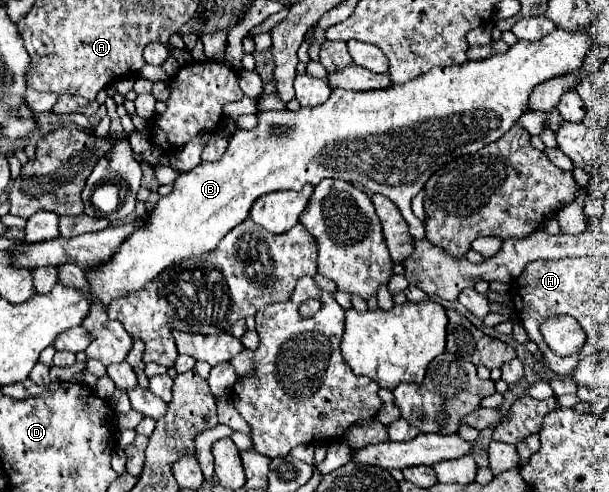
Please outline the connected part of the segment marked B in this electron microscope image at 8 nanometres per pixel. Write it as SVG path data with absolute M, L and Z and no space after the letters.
M588 28L584 30L578 30L578 32L562 32L562 30L554 30L552 34L544 36L544 40L540 42L516 42L514 46L510 46L510 50L506 54L498 54L498 56L492 56L492 58L486 58L486 60L478 60L478 62L464 62L464 64L456 64L456 66L446 66L446 68L432 68L428 74L420 76L420 78L414 78L412 82L406 82L402 86L390 86L390 88L384 88L384 90L370 90L370 92L356 92L356 90L344 90L344 88L332 88L332 94L330 98L316 106L316 108L300 108L298 112L290 112L290 110L270 110L270 112L260 112L258 114L258 126L252 128L252 130L236 130L236 134L230 138L230 146L226 150L226 154L218 160L218 162L200 162L196 168L192 168L190 172L184 172L176 182L174 182L174 192L170 196L164 196L158 200L156 208L150 212L148 216L148 222L146 222L146 228L140 228L136 230L136 234L132 234L128 238L128 242L124 242L120 246L120 250L114 254L114 258L104 264L104 268L96 268L96 270L90 270L86 272L88 276L88 282L92 286L92 294L104 304L104 308L108 306L108 302L116 296L122 296L126 292L132 292L132 290L140 290L146 282L150 282L152 278L156 278L166 266L170 264L176 264L178 260L184 260L188 256L198 256L198 254L206 254L210 250L214 250L218 246L218 242L226 236L226 232L230 232L234 226L238 226L244 218L248 218L248 212L250 212L250 206L256 198L268 194L268 192L276 192L276 190L302 190L302 186L306 182L310 184L318 184L322 178L340 178L340 180L346 180L346 182L352 182L352 184L358 184L358 186L364 186L372 192L380 192L384 196L388 196L392 202L396 202L396 206L400 208L404 220L408 222L410 226L410 234L414 240L424 240L426 238L426 232L424 232L424 224L414 216L412 212L412 200L414 196L424 188L426 180L446 162L450 162L452 158L456 156L462 156L462 154L474 154L478 152L480 148L488 146L490 142L496 142L498 138L502 138L504 134L512 128L512 126L518 121L520 116L527 111L528 102L530 102L530 94L534 90L534 86L546 82L548 78L554 78L554 76L562 76L566 72L572 72L576 68L582 66L586 54L590 52L592 48L592 40L590 40L590 34L588 34Z

